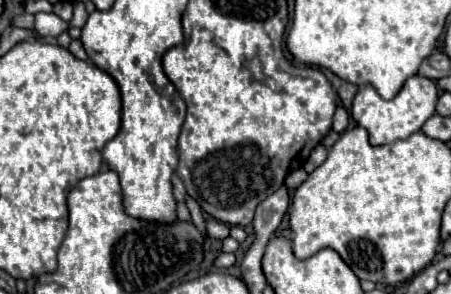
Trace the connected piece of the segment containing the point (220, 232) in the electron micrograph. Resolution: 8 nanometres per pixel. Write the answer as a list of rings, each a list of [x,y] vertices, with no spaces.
[[[208,220],[208,222],[206,222],[206,228],[208,228],[210,238],[224,240],[224,238],[230,236],[230,226],[228,226],[228,224],[222,224],[222,222],[216,222],[216,220]]]

